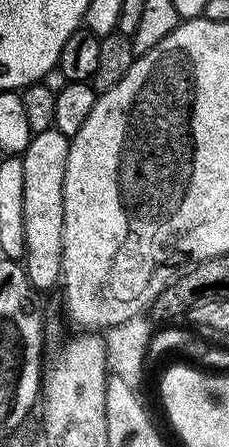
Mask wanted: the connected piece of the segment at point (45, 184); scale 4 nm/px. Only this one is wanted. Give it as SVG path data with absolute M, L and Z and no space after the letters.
M55 126L32 135L21 156L25 165L25 249L22 264L36 292L60 286L63 273L63 234L65 233L65 165L71 141Z

